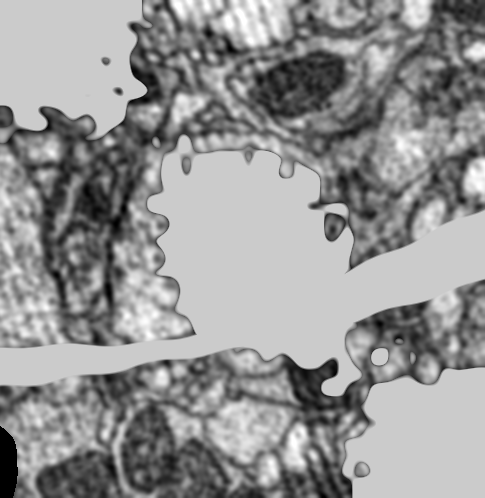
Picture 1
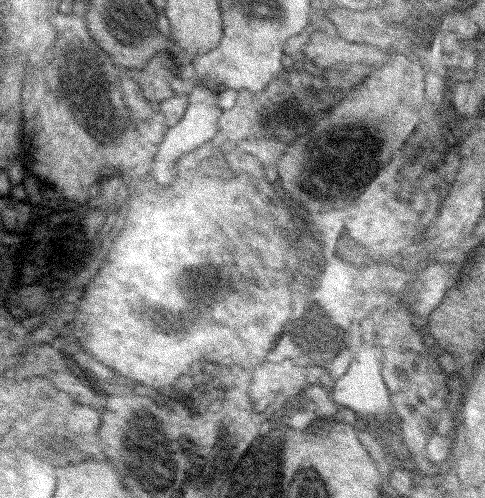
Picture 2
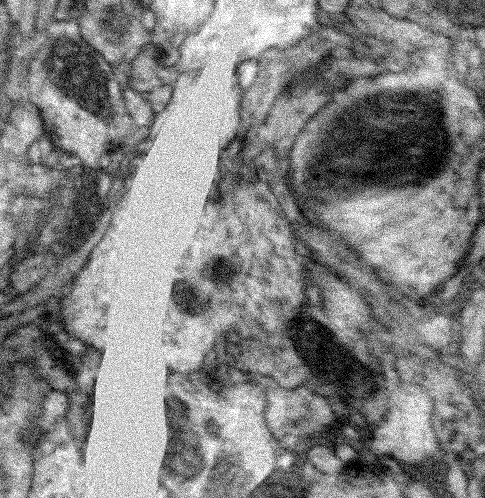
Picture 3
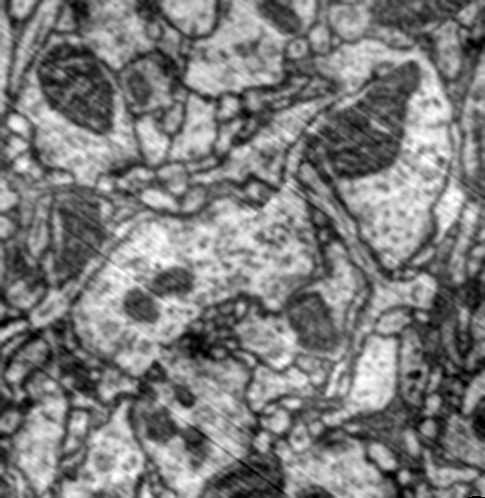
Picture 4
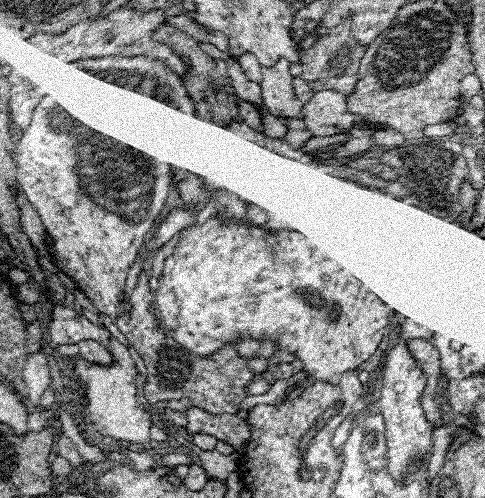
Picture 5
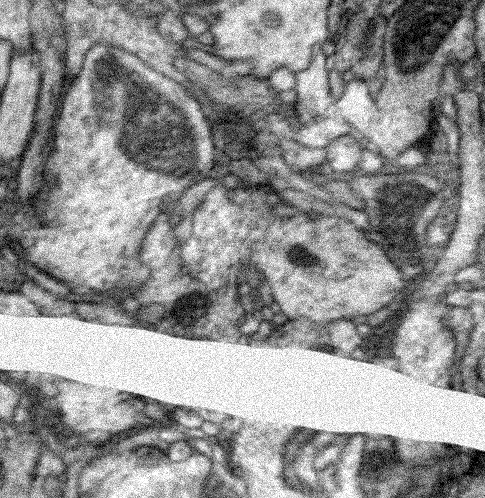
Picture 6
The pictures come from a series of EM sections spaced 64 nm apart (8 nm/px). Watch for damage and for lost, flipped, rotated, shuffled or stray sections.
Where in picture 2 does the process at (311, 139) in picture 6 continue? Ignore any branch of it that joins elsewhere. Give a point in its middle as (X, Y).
(140, 106)

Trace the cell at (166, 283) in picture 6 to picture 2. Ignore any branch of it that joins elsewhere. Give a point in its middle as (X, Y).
(317, 326)

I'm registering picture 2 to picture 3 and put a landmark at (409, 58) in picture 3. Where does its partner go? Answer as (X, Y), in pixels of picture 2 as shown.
(365, 82)

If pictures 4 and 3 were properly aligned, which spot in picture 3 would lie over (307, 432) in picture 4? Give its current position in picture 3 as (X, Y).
(333, 454)

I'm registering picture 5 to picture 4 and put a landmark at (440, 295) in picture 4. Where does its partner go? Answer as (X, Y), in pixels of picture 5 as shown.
(62, 326)

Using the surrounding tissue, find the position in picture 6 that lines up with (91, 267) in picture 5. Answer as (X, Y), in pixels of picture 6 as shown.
(66, 247)

